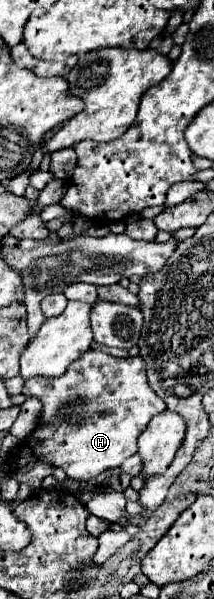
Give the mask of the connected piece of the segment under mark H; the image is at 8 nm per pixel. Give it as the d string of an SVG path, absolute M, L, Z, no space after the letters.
M86 351L82 359L74 361L68 371L60 377L32 377L24 383L22 393L26 397L38 397L42 401L42 415L38 427L22 441L22 447L28 447L32 457L46 457L48 463L66 471L70 479L90 481L106 469L120 467L124 459L132 457L138 451L138 435L146 429L148 421L166 409L166 403L150 389L146 379L146 363L142 357L114 359L102 351Z

